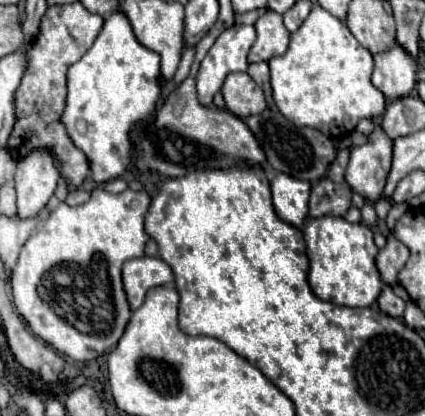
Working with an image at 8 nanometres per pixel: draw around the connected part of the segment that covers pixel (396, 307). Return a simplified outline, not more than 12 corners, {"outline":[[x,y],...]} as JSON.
{"outline":[[383,285],[377,303],[391,317],[403,317],[405,301]]}

